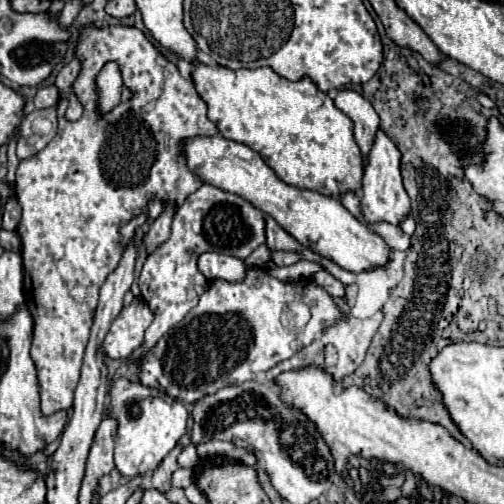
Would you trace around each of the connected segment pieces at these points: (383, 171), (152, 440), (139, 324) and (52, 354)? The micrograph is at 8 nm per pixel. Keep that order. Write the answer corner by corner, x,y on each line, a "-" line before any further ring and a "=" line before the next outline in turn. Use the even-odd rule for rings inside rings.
378,131
378,135
376,135
374,147
370,151
368,167
364,171
360,211
368,225
372,225
372,223
400,225
410,215
410,197
408,197
408,193
402,185
402,177
400,177
400,151
382,131
=
118,379
110,391
110,405
116,415
118,433
116,433
116,451
114,463
116,469
126,477
144,475
154,471
162,459
176,447
180,437
188,431
188,411
182,401
168,397
164,391
142,387
140,383
130,383
126,379
=
136,297
132,305
124,307
122,313
114,319
104,341
106,355
112,359
130,357
132,351
142,345
142,337
150,321
154,321
154,313
150,313
150,307
146,301
142,301
142,297
=
86,25
76,41
74,57
80,61
80,73
72,85
74,95
84,105
84,115
78,121
66,121
64,113
68,99
58,101
58,133
56,137
34,157
20,161
16,171
16,201
22,207
22,219
18,235
22,239
24,259
24,297
34,317
34,341
32,359
38,365
42,413
52,415
56,411
68,411
72,407
74,389
80,379
80,367
84,349
88,343
92,317
98,303
98,291
102,281
118,267
122,249
134,239
134,233
148,219
148,203
174,201
174,207
182,205
198,185
204,181
190,173
182,145
190,137
212,137
218,133
216,125
206,117
206,103
196,93
192,81
186,81
178,67
168,61
148,37
128,25
96,27
-
106,61
118,61
122,69
122,83
130,91
128,101
120,101
106,117
98,117
94,109
94,77
-
128,229
128,235
122,231

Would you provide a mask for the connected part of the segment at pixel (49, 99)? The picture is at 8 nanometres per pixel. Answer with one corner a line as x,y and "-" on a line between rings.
46,85
46,87
38,89
38,93
36,93
36,97
34,97
34,105
36,105
36,109
46,109
48,107
55,105
58,100
58,89
55,88
55,96
52,96
51,91
48,91
48,85

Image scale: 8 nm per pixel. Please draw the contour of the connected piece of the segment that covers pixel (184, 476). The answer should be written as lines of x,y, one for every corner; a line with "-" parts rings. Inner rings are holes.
178,469
172,475
172,485
180,487
180,489
186,489
192,481
194,481
194,471
192,469

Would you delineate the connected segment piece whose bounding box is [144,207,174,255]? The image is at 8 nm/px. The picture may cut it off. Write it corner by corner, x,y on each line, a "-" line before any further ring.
164,207
164,213
152,223
148,235
146,235
146,253
154,253
154,249
158,249
158,245
162,245
162,241
166,241
170,237
170,223
172,223
172,215
174,209
172,207

